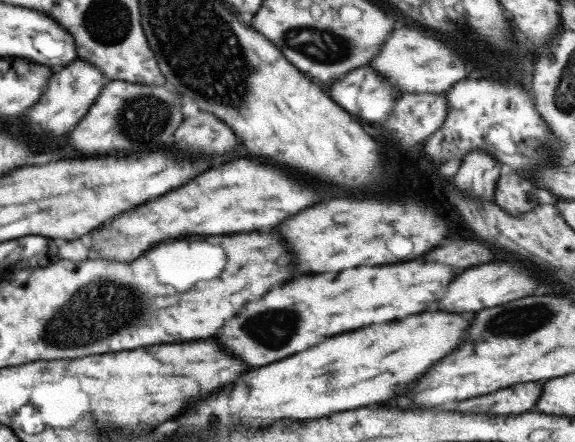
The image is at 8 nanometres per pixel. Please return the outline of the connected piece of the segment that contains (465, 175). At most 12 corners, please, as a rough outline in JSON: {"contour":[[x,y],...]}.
{"contour":[[469,152],[450,183],[464,196],[493,200],[501,163]]}

